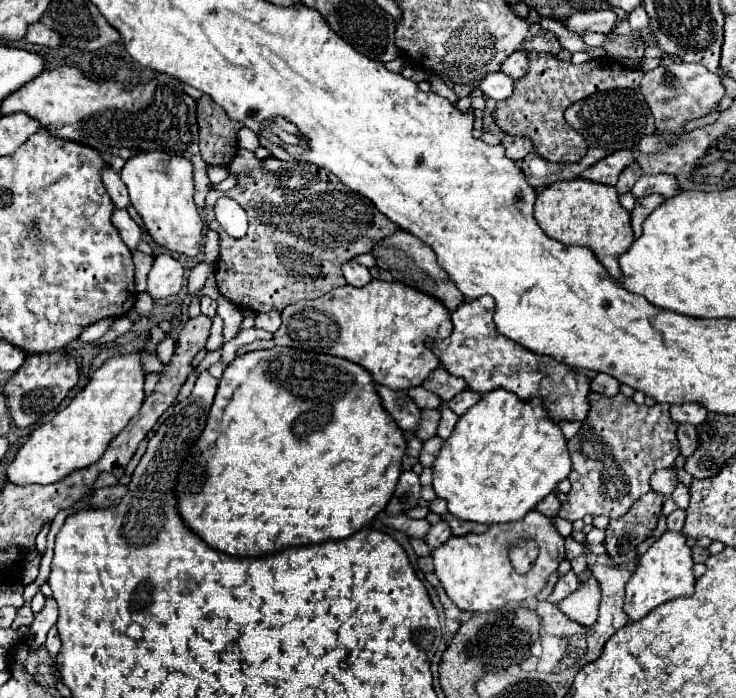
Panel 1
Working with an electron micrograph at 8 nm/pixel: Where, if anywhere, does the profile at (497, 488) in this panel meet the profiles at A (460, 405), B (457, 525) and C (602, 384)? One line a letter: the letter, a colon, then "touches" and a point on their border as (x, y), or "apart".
A: touches (472, 405)
B: touches (466, 520)
C: apart

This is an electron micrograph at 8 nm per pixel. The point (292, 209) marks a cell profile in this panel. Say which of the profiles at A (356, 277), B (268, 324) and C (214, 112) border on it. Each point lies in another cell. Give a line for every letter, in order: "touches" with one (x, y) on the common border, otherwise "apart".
A: touches (342, 271)
B: touches (269, 310)
C: touches (233, 158)

